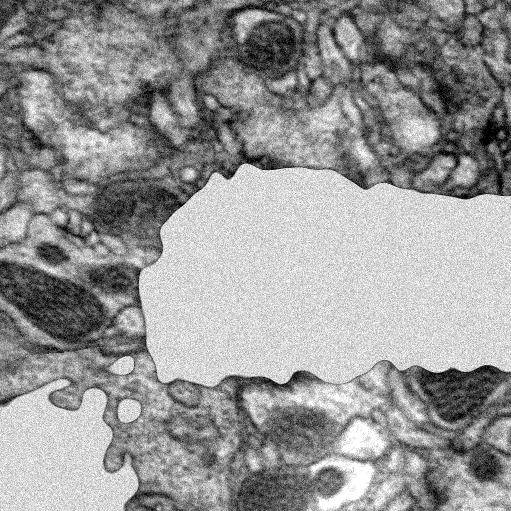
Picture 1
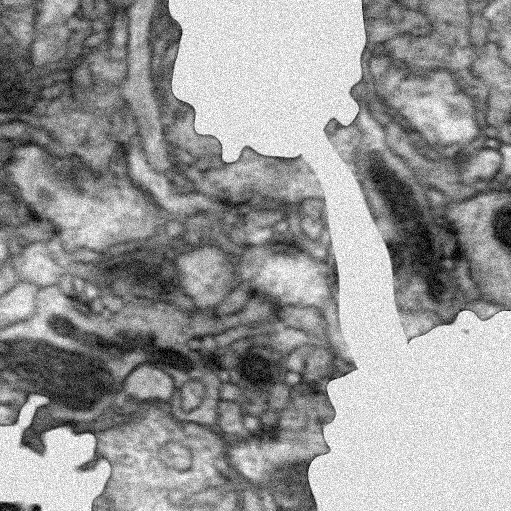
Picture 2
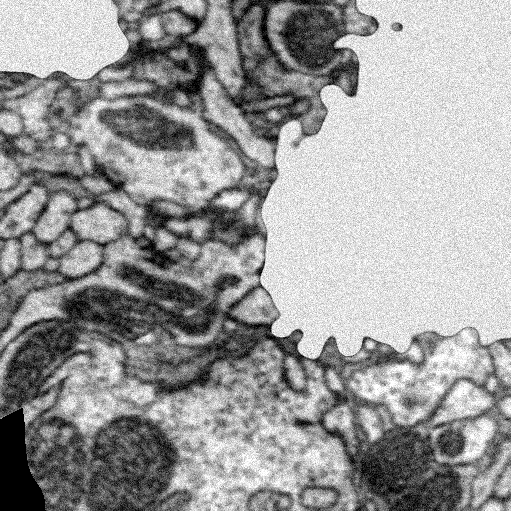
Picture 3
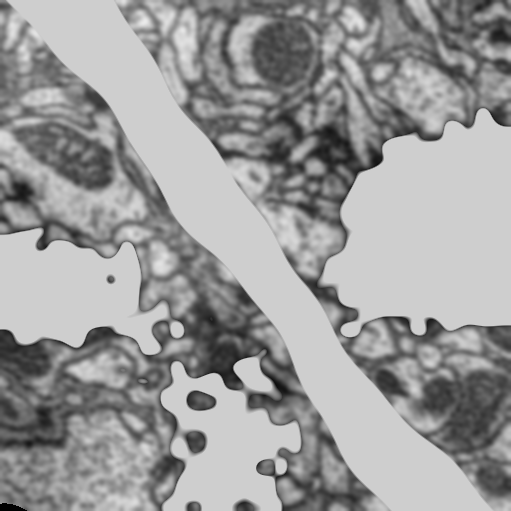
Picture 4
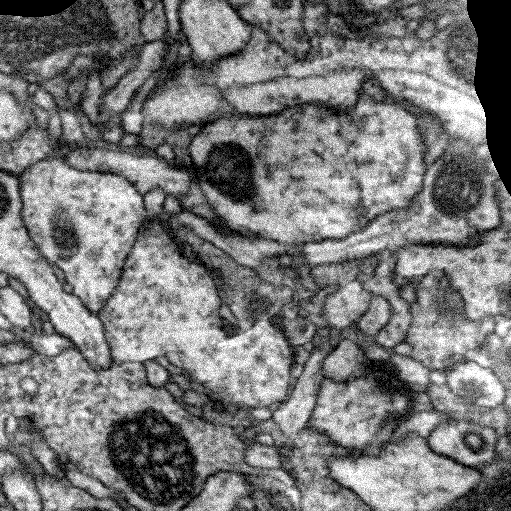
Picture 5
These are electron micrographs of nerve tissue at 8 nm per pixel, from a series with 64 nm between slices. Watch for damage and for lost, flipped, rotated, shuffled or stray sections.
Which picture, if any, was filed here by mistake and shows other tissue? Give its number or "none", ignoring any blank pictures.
5

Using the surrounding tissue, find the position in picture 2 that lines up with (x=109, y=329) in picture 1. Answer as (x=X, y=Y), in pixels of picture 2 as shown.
(x=122, y=393)

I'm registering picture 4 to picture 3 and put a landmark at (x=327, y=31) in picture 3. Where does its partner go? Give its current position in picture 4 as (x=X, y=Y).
(x=301, y=46)

